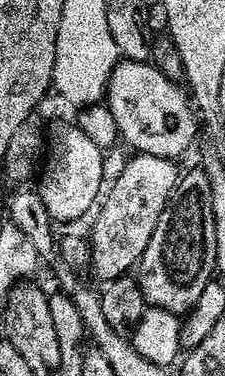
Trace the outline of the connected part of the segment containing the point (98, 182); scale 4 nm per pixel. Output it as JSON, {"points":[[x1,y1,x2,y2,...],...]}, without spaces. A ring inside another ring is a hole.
{"points":[[77,124,53,126,48,130,48,157,40,174,40,193,55,223,78,222,103,197,105,176,104,151,92,144],[99,197,99,198,98,198]]}

